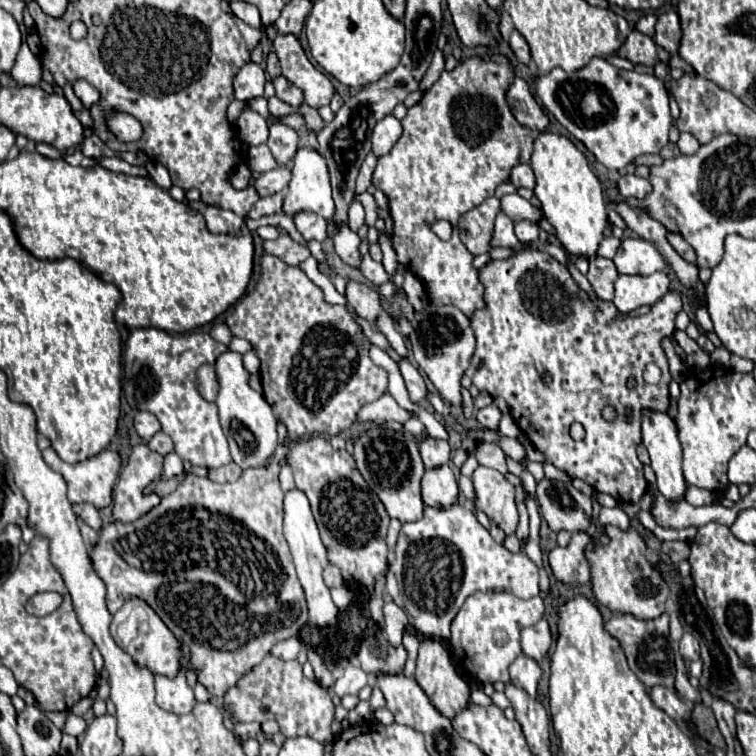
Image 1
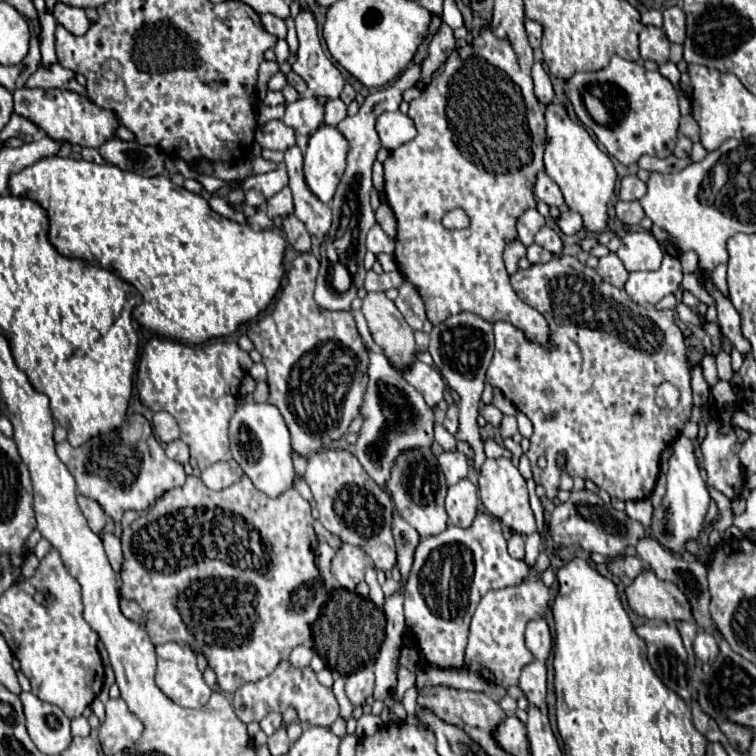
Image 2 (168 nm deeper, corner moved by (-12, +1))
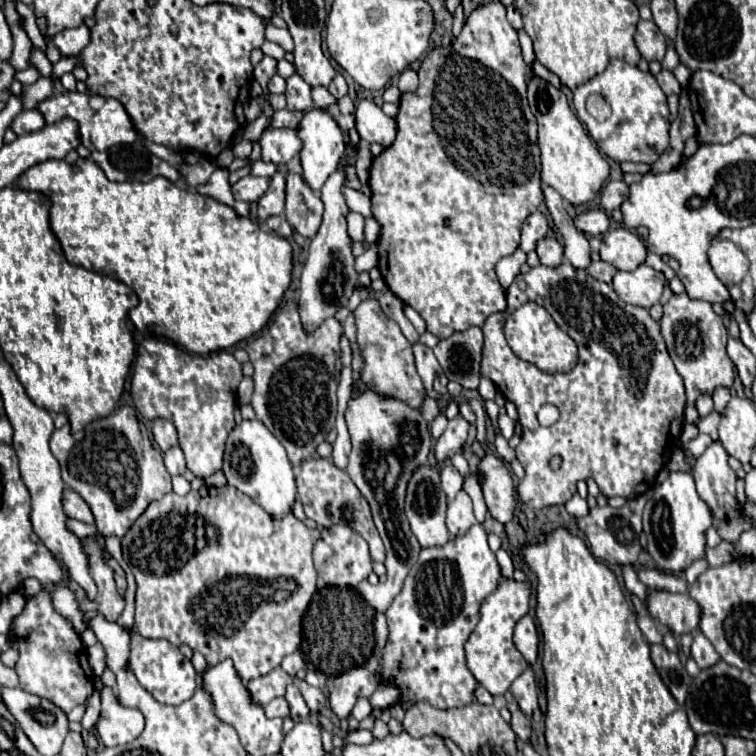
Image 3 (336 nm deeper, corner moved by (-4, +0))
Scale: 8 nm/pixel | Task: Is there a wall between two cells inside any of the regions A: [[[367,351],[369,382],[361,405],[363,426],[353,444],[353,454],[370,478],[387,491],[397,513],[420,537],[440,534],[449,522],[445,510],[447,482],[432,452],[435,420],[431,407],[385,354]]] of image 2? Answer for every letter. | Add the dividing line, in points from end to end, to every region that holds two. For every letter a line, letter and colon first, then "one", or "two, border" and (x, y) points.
A: two, border (431, 447), (420, 446), (403, 449), (393, 461), (384, 486), (385, 488)

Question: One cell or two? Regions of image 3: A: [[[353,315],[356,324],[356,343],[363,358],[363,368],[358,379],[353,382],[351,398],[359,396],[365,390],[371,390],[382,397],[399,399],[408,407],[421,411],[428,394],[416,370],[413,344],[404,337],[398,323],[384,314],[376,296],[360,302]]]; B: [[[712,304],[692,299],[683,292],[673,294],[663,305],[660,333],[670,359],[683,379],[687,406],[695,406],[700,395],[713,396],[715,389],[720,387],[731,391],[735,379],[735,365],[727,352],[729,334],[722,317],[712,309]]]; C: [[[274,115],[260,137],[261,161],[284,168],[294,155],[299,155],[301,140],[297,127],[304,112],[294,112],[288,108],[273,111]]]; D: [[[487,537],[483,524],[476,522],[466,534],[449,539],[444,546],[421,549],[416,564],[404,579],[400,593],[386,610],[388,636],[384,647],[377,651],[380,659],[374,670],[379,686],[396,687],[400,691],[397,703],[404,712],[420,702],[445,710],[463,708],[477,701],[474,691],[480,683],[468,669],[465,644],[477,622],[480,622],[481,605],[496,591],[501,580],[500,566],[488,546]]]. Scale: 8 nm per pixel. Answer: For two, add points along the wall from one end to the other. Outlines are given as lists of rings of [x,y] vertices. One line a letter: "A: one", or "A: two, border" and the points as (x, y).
A: one
B: one
C: two, border (268, 128), (292, 128), (296, 130)
D: one

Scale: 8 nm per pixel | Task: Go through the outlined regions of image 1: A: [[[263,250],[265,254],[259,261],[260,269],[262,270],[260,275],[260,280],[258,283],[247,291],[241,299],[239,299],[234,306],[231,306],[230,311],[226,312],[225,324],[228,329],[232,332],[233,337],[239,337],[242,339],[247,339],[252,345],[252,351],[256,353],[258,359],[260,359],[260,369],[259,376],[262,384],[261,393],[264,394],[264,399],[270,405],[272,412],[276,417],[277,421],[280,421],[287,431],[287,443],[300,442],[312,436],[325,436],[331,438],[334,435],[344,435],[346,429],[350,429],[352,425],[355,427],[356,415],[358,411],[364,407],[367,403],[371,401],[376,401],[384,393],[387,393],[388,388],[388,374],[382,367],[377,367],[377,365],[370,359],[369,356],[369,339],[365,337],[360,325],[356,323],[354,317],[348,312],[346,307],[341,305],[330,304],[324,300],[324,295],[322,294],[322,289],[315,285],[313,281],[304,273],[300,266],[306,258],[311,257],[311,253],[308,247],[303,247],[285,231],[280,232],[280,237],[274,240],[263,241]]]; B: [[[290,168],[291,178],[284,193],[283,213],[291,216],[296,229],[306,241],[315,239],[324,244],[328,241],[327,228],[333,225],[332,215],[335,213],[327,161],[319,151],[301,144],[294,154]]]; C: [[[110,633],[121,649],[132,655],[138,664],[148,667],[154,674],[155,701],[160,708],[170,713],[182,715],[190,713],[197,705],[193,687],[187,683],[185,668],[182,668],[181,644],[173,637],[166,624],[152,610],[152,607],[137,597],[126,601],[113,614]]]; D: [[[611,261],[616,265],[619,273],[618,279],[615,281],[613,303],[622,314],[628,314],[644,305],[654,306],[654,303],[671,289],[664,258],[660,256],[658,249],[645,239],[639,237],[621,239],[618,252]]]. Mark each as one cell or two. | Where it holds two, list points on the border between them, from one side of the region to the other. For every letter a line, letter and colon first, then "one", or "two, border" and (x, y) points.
A: two, border (265, 254), (269, 253), (290, 265), (298, 266)
B: two, border (290, 215), (299, 210), (310, 210), (320, 214), (329, 224)
C: two, border (181, 668), (171, 677), (158, 673), (154, 674)
D: two, border (667, 270), (656, 270), (646, 275), (619, 274)

